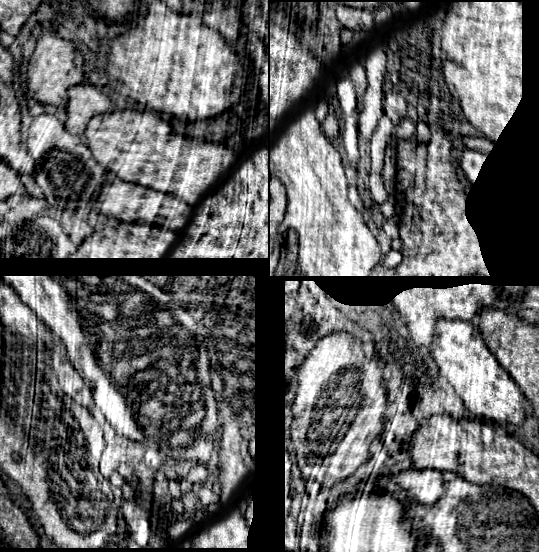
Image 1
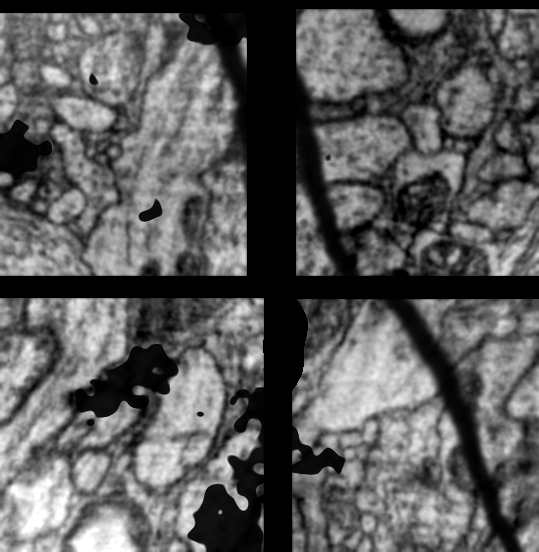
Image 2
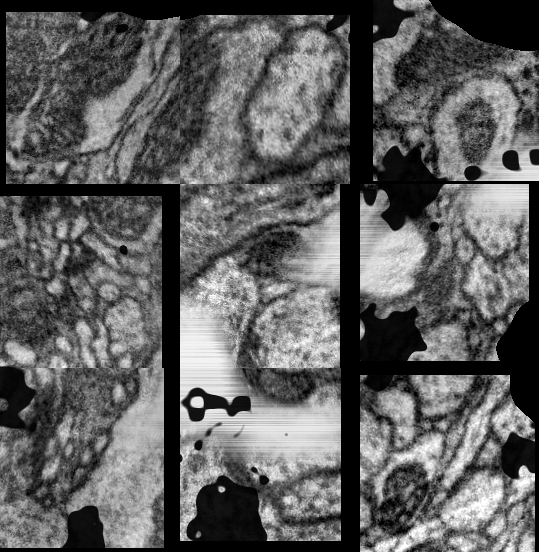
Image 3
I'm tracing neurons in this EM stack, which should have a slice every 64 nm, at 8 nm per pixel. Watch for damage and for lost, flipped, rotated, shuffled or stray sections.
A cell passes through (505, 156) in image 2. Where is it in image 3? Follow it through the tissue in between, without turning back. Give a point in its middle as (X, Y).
(490, 454)

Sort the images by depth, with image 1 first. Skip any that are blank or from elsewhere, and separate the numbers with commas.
1, 3, 2

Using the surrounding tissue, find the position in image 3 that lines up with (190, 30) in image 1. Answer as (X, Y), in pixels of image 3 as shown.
(296, 304)

